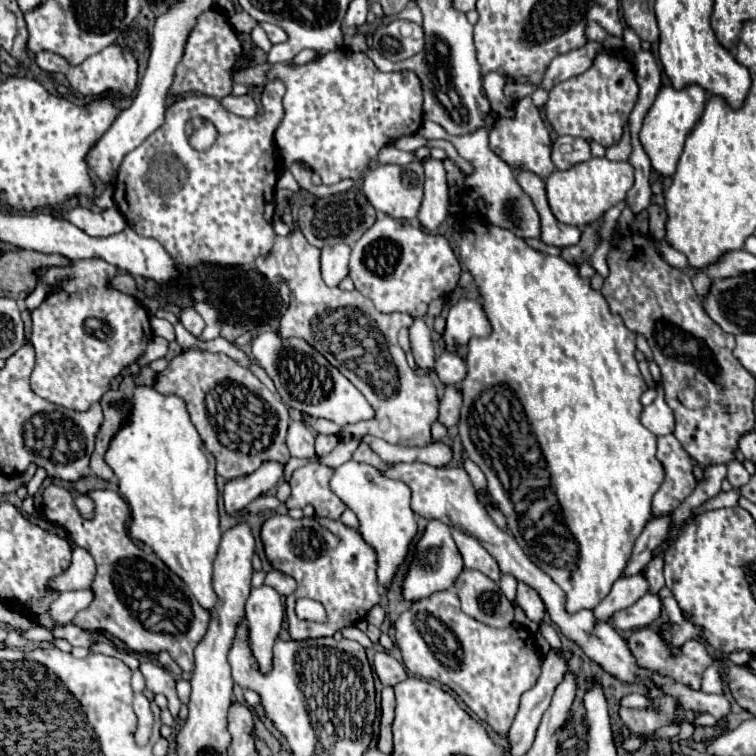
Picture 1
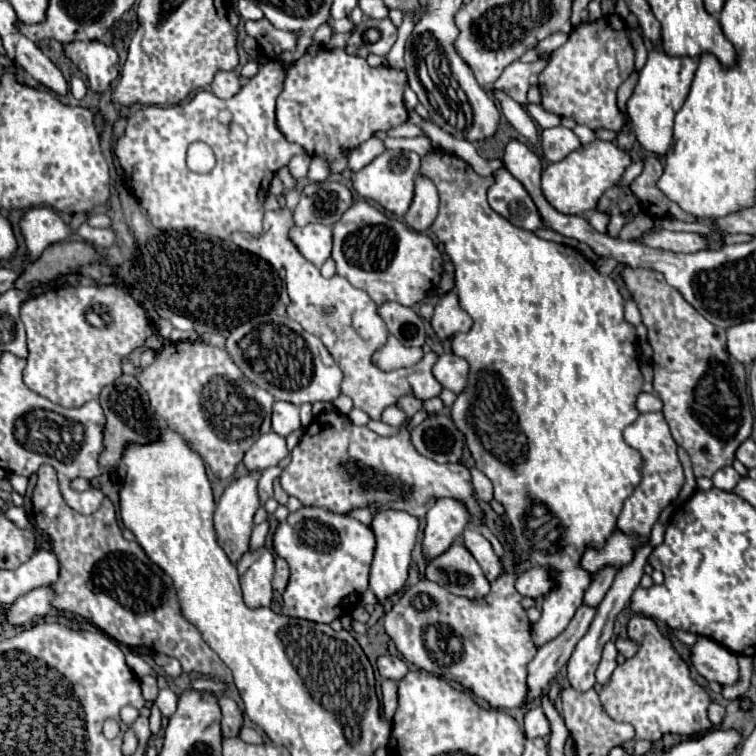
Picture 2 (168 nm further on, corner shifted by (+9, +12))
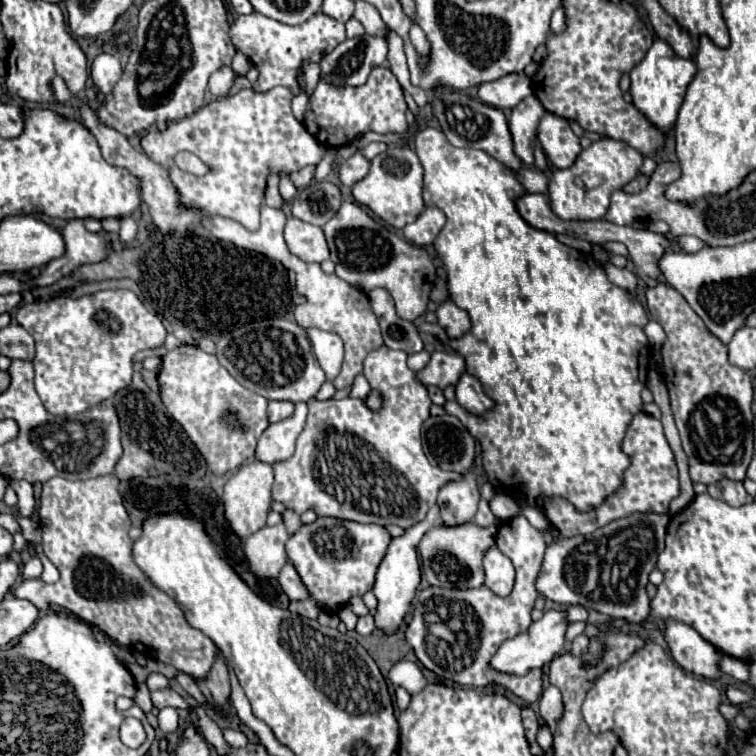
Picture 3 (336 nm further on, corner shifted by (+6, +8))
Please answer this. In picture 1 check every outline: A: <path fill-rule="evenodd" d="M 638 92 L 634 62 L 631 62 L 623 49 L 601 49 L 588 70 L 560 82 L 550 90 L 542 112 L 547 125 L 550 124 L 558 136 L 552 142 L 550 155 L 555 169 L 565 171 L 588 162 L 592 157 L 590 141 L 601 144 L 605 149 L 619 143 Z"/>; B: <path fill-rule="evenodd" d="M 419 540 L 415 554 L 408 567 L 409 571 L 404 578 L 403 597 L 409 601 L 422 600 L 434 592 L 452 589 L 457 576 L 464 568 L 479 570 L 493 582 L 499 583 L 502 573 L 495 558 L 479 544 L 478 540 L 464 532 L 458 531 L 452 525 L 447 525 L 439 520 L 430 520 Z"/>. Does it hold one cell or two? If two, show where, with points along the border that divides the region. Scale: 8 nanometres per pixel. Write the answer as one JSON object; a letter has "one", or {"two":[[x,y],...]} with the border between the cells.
{"A":{"two":[[558,137],[568,134],[582,137],[589,141]]},"B":{"two":[[452,527],[452,538],[460,553],[464,567]]}}

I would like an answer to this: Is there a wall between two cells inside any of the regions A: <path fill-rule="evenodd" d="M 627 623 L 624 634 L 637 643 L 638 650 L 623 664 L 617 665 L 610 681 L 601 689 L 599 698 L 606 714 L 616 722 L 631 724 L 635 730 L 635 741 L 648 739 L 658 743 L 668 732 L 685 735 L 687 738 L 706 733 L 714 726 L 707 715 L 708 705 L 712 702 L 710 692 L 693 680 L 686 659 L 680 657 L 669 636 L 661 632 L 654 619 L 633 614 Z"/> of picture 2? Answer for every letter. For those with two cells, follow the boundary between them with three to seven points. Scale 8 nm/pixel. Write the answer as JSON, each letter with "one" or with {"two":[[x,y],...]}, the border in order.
{"A":"one"}

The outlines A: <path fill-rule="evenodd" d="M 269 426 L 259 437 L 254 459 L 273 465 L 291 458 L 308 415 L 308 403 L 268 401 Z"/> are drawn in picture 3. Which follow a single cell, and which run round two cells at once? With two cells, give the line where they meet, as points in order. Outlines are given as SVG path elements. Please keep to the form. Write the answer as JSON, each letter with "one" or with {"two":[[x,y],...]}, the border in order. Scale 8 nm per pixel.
{"A":{"two":[[294,403],[292,412],[286,418],[269,423]]}}

